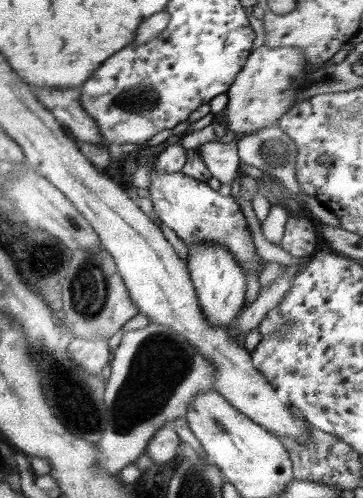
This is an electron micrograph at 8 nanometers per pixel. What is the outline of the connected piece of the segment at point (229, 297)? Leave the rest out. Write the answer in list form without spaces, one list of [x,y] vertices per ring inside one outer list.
[[[194,243],[188,247],[186,264],[203,315],[211,324],[229,326],[245,306],[244,294],[247,291],[244,269],[236,262],[236,257],[226,247]]]

